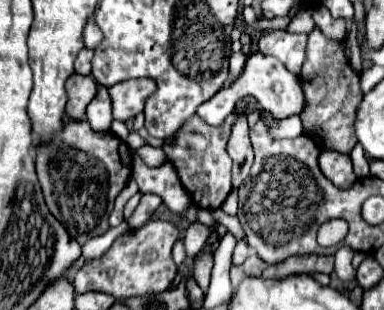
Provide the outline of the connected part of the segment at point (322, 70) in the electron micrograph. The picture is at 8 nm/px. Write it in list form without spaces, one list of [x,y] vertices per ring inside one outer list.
[[[315,27],[309,33],[309,57],[299,75],[305,97],[305,107],[299,117],[303,121],[303,135],[317,139],[321,149],[333,149],[347,155],[355,147],[357,137],[353,131],[353,121],[355,109],[363,99],[359,79],[359,71],[355,71],[347,61],[343,41],[329,39],[321,33],[319,27]]]

